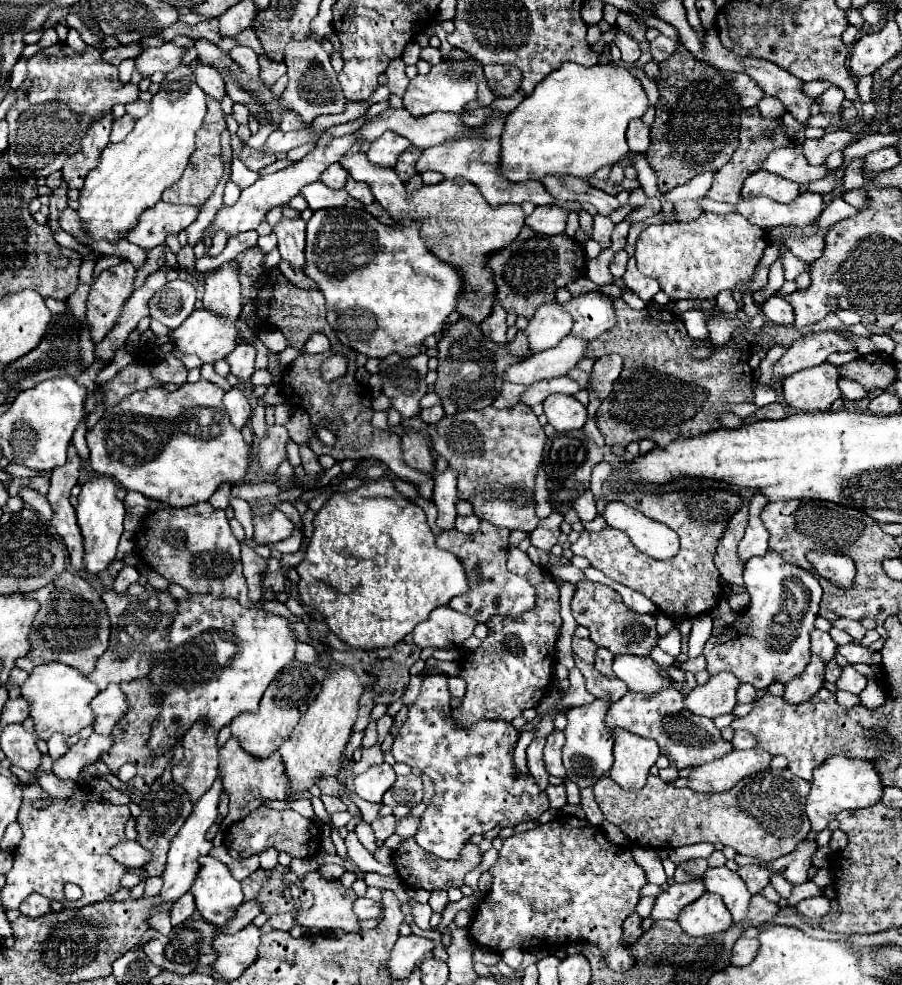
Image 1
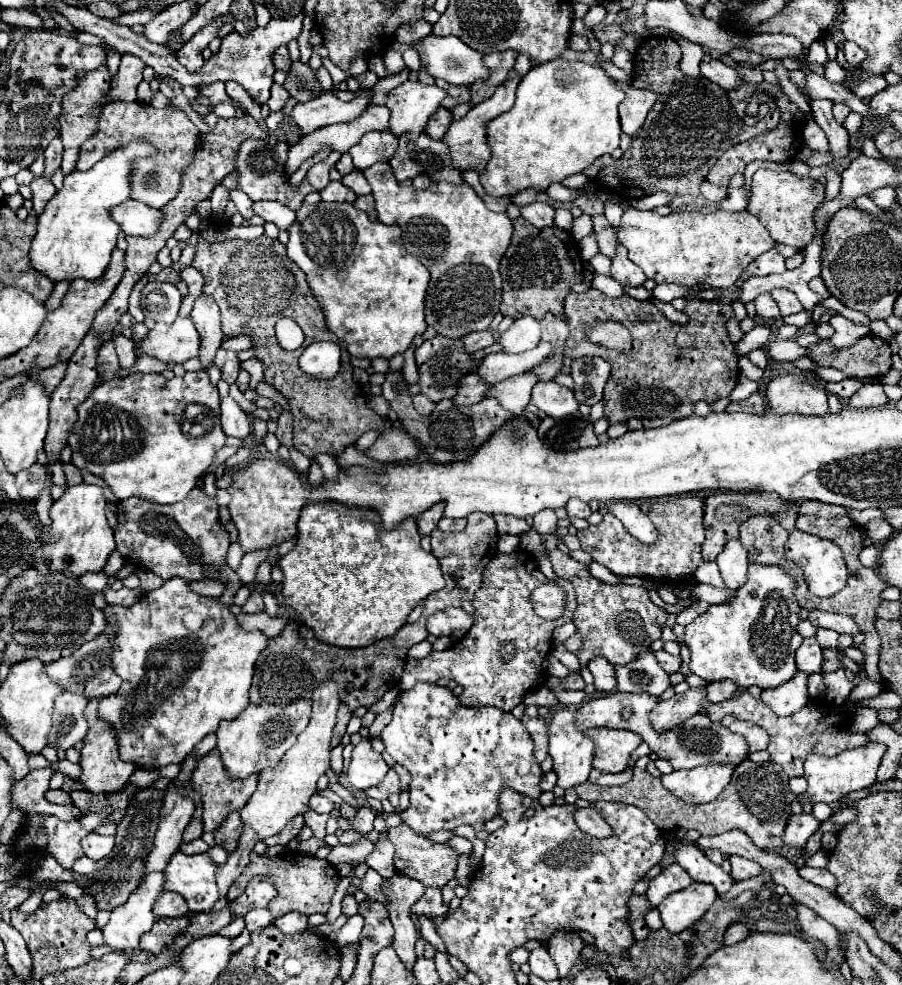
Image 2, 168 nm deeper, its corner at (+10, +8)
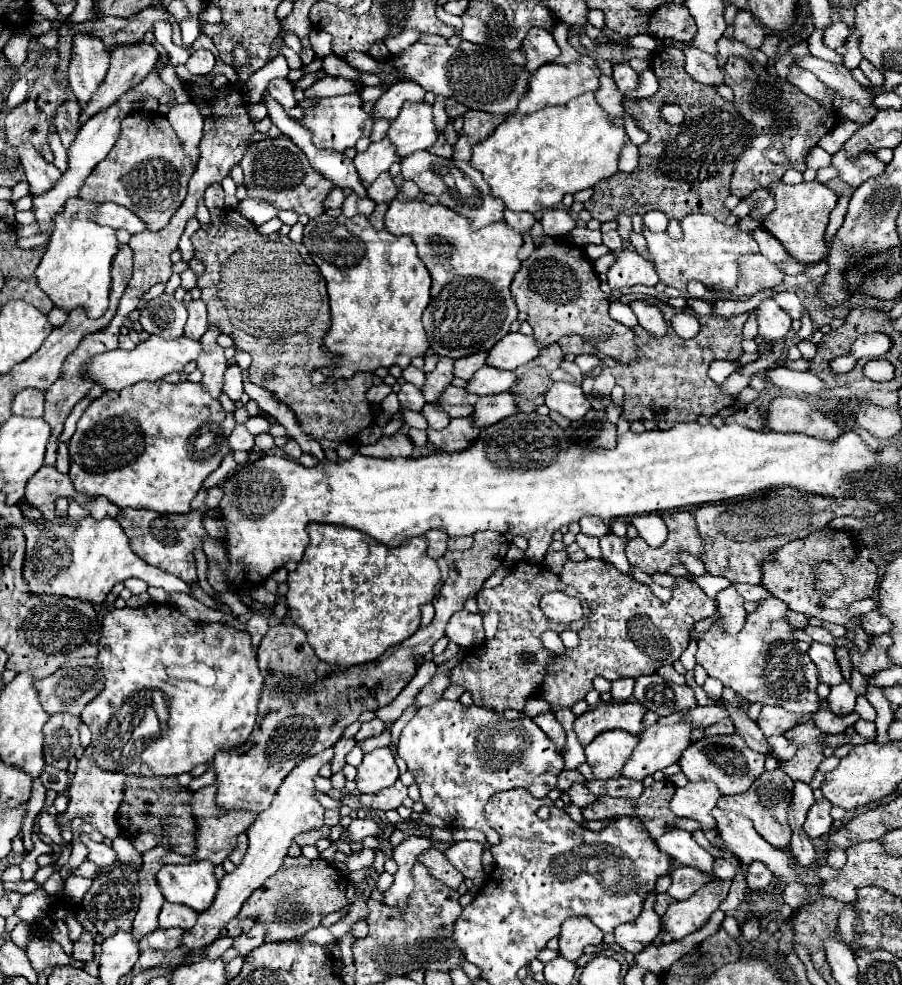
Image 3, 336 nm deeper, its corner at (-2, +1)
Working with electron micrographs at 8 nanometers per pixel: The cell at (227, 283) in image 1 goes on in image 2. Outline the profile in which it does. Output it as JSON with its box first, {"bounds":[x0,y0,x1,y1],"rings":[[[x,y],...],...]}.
{"bounds":[191,293,223,367],"rings":[[[201,293],[195,299],[191,319],[193,319],[197,331],[199,331],[201,339],[203,339],[201,349],[199,349],[199,359],[201,359],[203,367],[209,367],[213,363],[215,351],[221,347],[221,341],[223,341],[219,305],[215,303],[215,299],[211,295]]]}

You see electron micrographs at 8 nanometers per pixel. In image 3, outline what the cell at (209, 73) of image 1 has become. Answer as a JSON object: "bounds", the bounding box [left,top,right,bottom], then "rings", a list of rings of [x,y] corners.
{"bounds":[187,50,215,76],"rings":[[[197,50],[197,52],[193,52],[191,56],[189,56],[189,60],[187,60],[187,70],[191,72],[191,74],[197,74],[197,76],[205,76],[205,74],[209,74],[211,70],[213,70],[213,66],[215,66],[215,56],[211,54],[211,52],[207,52],[207,50]]]}

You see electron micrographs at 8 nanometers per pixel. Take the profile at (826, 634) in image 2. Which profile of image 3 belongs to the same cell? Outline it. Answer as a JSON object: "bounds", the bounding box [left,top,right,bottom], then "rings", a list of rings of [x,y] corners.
{"bounds":[803,626,835,644],"rings":[[[805,626],[803,628],[805,634],[809,634],[815,642],[821,642],[821,644],[835,644],[835,638],[825,630],[825,628],[817,628],[817,626]]]}

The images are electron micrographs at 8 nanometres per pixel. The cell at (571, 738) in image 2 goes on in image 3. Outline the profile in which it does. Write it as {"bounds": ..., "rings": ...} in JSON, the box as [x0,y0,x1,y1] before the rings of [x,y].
{"bounds":[569,784,597,808],"rings":[[[583,784],[571,786],[571,788],[569,788],[569,798],[571,798],[571,802],[573,802],[575,806],[579,806],[579,808],[585,808],[585,806],[589,806],[589,804],[593,804],[593,802],[597,800],[597,796],[591,794]]]}

